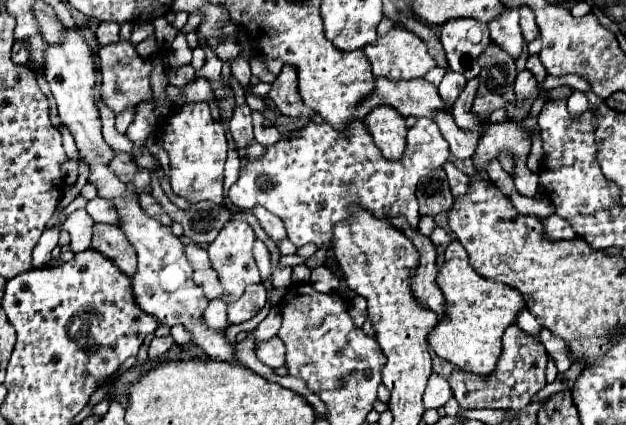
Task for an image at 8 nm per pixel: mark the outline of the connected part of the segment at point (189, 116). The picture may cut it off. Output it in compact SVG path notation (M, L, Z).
M192 103L192 107L180 107L168 117L168 123L162 133L162 145L170 157L170 183L172 191L190 203L198 203L202 199L208 199L212 203L224 203L224 191L222 191L222 181L224 181L224 163L228 155L228 141L222 125L218 125L212 115L208 103Z

